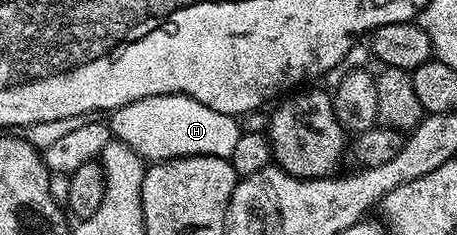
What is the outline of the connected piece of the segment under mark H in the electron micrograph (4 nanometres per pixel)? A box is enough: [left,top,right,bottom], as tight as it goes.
[107,94,243,164]

